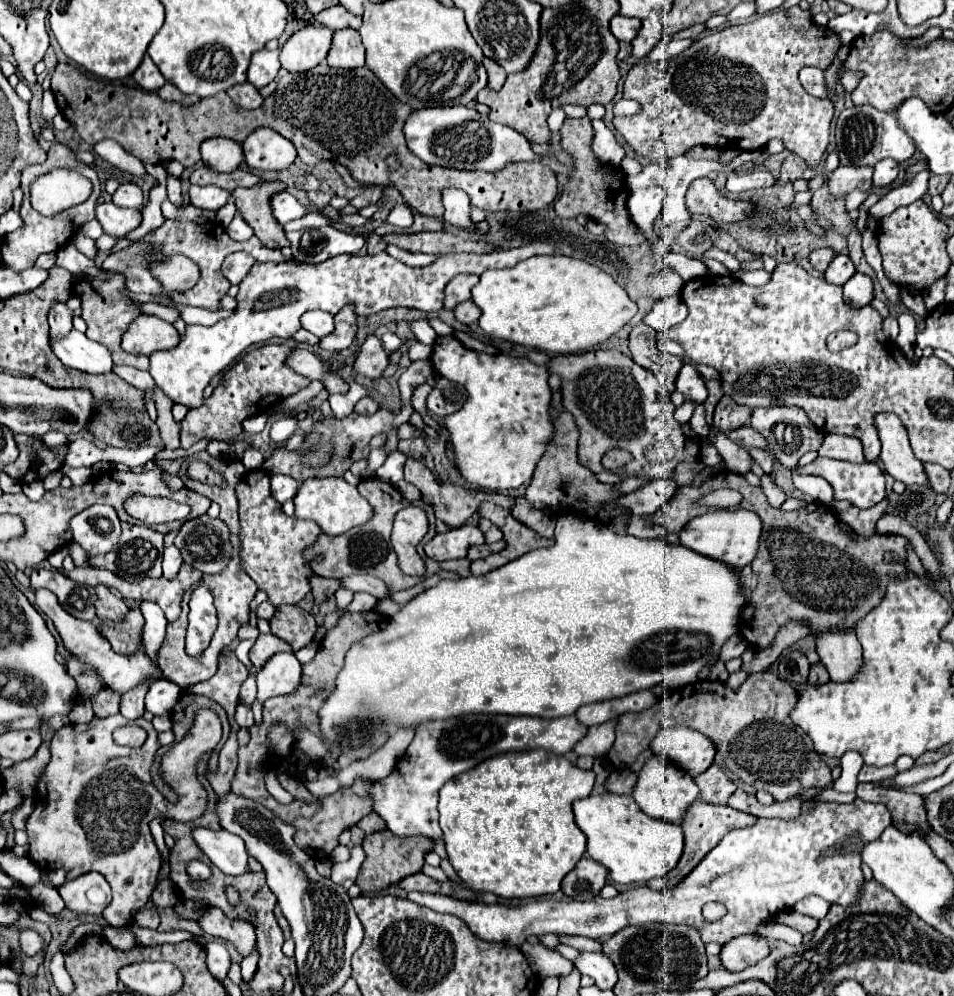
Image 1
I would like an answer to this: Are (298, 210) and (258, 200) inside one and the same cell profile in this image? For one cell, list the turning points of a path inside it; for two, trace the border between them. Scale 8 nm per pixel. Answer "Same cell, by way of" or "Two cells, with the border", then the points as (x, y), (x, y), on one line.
Two cells, with the border (283, 226), (280, 225), (278, 221), (276, 221), (276, 219), (273, 218), (270, 207), (270, 197), (274, 195), (275, 192), (286, 190)

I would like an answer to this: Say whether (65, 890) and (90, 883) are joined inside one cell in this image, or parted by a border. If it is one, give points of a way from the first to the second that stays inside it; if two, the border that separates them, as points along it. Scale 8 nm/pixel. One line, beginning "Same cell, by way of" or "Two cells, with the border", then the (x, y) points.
Same cell, by way of (77, 887)

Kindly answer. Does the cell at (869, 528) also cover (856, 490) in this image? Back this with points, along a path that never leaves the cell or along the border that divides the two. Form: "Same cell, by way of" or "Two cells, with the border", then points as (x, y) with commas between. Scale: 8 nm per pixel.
Two cells, with the border (835, 501), (847, 501), (860, 509), (869, 509), (886, 498)

